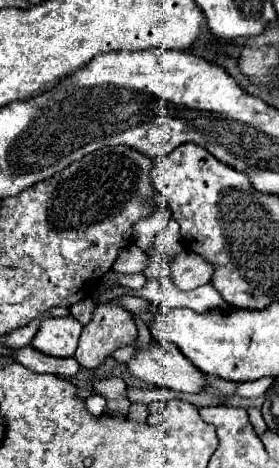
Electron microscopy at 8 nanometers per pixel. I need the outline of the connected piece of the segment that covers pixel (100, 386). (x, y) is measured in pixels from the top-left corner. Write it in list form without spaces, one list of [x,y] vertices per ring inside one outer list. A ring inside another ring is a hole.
[[[102,378],[94,382],[94,390],[106,398],[104,414],[112,418],[126,418],[132,402],[126,398],[126,384],[120,378]]]

